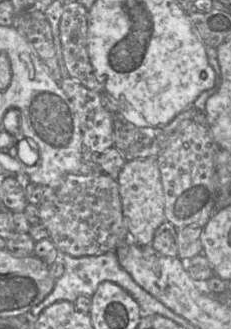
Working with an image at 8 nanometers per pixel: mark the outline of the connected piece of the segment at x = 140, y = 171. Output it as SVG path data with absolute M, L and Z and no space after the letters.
M156 157L125 161L116 181L125 226L130 238L134 244L150 246L155 230L166 220L164 215L164 194Z

